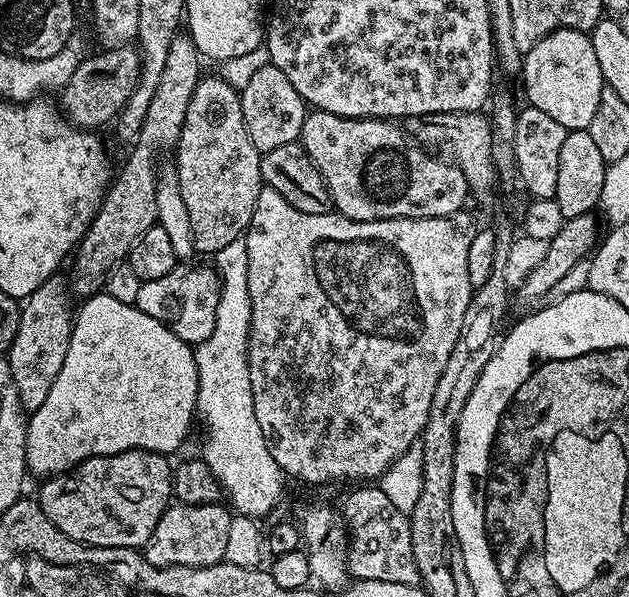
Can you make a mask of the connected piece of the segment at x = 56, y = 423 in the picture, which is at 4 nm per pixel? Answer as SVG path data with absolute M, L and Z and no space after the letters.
M103 290L95 296L87 296L81 301L82 309L77 309L74 317L74 329L72 330L72 342L68 342L68 355L64 357L64 366L60 366L60 374L56 374L56 382L52 382L52 390L48 390L48 398L44 398L44 406L40 406L35 412L29 413L26 426L26 467L31 477L49 478L59 476L62 472L69 472L77 464L82 464L93 456L111 456L127 452L133 448L143 448L149 452L161 452L171 454L186 440L198 412L198 371L196 370L196 358L194 348L185 344L168 326L156 322L148 314L144 314L133 304L116 302Z

